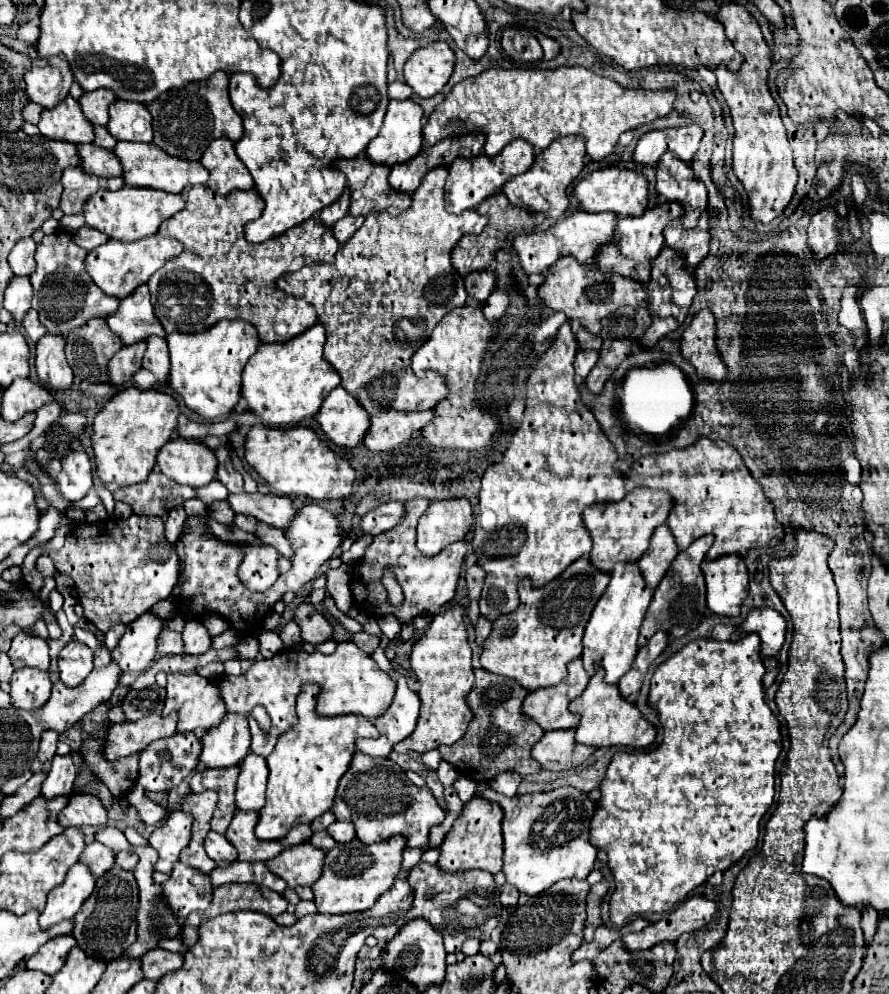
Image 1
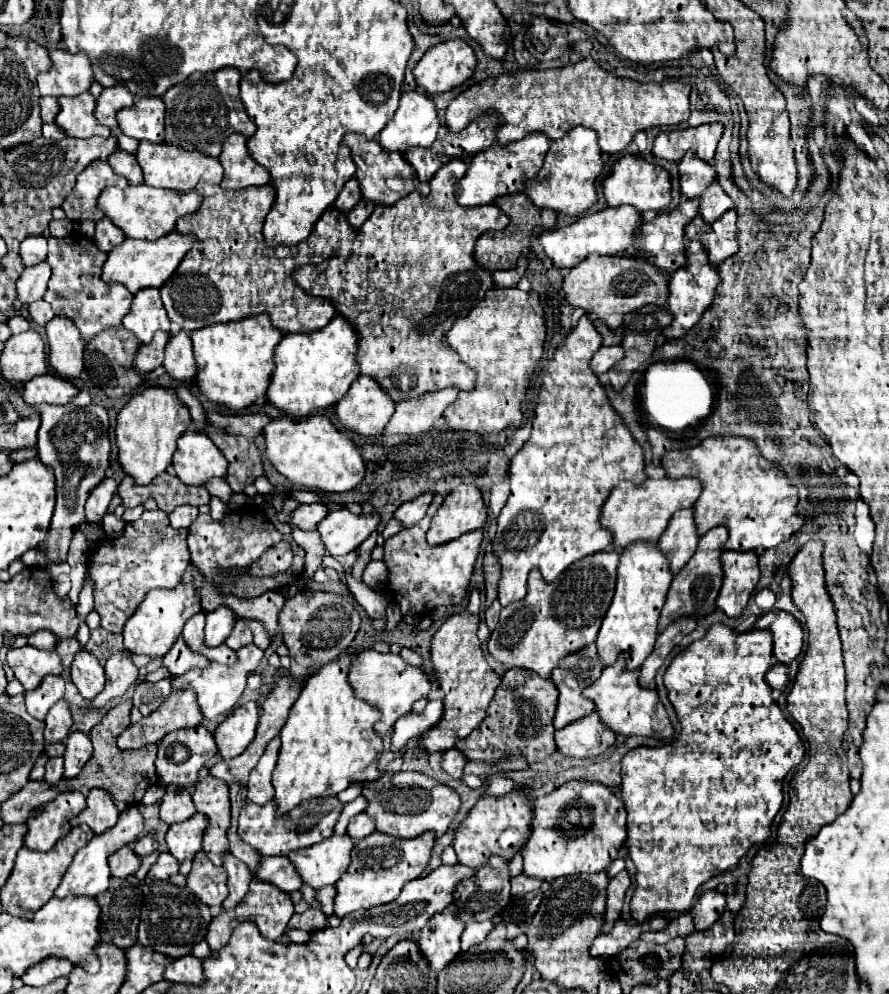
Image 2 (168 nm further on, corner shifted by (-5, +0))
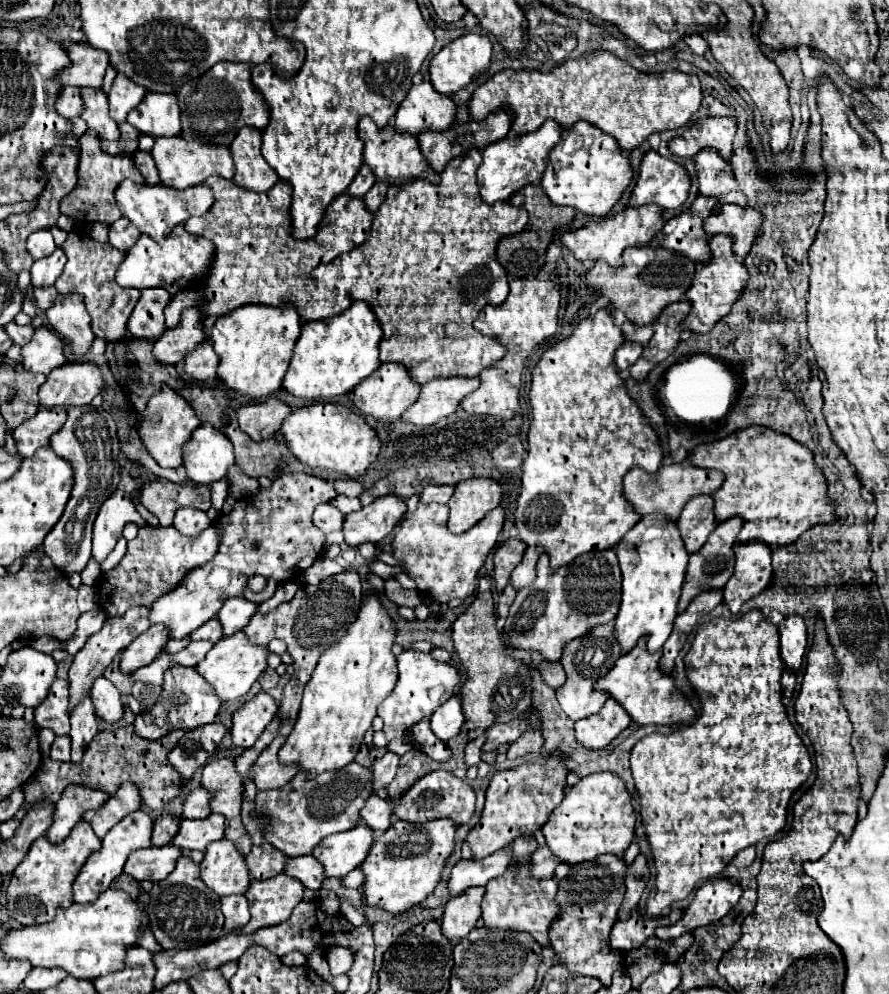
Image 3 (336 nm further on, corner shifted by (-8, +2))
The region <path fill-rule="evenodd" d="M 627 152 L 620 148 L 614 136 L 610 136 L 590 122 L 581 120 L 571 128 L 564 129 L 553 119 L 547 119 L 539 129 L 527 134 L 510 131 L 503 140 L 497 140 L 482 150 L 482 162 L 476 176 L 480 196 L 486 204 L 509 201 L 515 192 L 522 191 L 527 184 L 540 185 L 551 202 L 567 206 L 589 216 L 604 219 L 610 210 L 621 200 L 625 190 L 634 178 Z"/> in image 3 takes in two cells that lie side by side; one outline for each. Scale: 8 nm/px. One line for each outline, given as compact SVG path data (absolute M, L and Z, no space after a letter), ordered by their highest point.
M547 119L539 129L527 134L510 131L503 140L497 140L482 150L482 162L476 176L480 196L486 204L509 201L515 192L527 184L540 185L552 148L560 142L564 128L553 119Z
M581 120L563 130L560 142L549 153L540 186L551 202L558 206L604 219L629 188L634 178L631 167L627 152L620 148L614 136Z

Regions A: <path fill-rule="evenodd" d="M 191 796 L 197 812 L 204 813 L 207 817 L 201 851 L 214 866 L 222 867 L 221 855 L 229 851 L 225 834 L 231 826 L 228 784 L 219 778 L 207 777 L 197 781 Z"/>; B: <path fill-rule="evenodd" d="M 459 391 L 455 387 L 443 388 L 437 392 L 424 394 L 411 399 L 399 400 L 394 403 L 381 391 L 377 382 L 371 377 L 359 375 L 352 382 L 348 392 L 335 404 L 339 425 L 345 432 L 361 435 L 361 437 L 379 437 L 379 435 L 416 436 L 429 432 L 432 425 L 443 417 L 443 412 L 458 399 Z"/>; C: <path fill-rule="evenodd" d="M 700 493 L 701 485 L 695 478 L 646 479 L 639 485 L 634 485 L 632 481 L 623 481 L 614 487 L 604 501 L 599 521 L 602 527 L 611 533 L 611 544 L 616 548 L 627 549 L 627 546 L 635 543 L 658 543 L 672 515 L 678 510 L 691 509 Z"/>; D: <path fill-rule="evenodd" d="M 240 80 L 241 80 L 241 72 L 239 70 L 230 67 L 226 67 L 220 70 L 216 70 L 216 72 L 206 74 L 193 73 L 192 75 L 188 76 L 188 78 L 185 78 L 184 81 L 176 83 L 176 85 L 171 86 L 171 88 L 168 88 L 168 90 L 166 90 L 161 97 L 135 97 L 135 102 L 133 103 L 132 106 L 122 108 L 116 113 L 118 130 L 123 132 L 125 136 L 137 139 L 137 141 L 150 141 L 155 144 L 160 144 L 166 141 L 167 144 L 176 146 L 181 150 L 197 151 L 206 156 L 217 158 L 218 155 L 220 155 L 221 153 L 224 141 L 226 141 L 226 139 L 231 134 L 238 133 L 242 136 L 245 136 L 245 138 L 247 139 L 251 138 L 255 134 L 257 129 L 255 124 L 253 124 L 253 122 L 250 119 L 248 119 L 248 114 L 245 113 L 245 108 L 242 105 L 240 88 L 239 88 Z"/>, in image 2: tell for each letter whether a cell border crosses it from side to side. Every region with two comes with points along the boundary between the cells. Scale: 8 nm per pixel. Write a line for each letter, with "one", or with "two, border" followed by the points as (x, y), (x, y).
A: one
B: two, border (395, 403), (394, 410), (383, 427), (383, 434)
C: one
D: two, border (161, 97), (164, 105), (165, 140)

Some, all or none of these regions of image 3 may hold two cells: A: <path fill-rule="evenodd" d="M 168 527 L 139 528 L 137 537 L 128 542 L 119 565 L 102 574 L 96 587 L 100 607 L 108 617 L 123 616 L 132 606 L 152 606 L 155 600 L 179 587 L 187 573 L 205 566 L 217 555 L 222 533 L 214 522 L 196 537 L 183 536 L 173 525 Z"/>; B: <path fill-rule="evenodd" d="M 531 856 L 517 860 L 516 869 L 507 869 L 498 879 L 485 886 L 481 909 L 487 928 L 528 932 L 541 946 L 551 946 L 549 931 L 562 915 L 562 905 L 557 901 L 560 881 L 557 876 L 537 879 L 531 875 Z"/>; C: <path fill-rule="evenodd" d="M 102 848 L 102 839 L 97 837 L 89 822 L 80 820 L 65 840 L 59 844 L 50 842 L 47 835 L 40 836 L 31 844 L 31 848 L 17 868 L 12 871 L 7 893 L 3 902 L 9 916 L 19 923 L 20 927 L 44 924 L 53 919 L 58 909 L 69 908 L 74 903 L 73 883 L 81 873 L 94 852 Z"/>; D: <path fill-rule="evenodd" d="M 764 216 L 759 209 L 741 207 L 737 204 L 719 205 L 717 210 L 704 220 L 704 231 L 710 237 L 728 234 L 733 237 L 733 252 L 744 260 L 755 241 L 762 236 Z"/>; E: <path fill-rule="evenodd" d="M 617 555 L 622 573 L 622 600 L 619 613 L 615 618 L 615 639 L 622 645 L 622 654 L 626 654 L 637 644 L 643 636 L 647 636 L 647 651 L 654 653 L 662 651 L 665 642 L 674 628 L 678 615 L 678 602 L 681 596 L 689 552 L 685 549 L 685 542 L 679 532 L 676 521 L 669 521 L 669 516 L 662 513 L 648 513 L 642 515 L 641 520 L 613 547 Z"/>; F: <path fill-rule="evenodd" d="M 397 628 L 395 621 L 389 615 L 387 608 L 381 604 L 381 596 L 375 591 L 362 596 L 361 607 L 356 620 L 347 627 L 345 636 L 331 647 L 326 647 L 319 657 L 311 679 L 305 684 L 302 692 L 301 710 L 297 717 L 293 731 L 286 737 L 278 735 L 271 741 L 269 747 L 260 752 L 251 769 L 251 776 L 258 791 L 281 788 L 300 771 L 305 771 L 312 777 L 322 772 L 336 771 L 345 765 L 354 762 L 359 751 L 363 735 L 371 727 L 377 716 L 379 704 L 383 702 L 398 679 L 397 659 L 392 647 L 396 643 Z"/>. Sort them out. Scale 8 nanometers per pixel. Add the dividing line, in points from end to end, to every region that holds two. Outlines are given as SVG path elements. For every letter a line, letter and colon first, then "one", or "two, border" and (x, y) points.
A: one
B: one
C: one
D: one
E: one
F: two, border (286, 737), (278, 750), (277, 757), (283, 763), (294, 763), (300, 770)

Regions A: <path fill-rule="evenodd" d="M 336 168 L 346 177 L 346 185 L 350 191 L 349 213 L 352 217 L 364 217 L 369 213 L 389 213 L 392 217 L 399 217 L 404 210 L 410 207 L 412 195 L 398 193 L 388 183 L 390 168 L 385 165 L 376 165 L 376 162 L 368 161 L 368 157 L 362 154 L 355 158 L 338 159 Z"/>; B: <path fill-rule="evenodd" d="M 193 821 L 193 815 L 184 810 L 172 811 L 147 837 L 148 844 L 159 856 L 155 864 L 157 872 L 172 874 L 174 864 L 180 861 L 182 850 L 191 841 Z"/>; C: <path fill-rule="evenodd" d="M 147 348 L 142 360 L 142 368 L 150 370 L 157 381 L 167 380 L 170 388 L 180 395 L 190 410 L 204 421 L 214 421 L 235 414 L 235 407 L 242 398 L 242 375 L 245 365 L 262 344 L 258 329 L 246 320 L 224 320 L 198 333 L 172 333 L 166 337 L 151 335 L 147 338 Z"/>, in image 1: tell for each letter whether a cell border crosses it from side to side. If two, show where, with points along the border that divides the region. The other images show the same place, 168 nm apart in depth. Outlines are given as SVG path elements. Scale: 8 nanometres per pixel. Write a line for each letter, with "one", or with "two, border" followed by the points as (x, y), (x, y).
A: one
B: one
C: two, border (166, 337), (167, 352), (169, 354), (167, 379)

